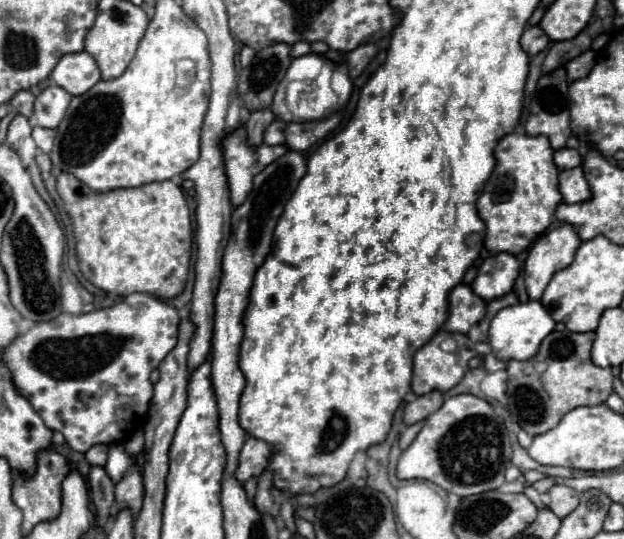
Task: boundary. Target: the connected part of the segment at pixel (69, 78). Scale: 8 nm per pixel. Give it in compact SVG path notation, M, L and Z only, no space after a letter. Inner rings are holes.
M82 51L64 55L50 73L50 79L70 95L84 95L100 81L100 71L96 61L86 51Z

